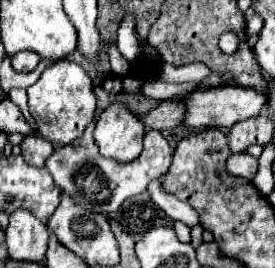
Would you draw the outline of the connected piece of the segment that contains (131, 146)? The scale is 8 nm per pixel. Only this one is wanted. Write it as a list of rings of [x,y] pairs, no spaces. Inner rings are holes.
[[[111,104],[97,120],[93,138],[103,158],[131,162],[143,148],[143,124],[123,104]]]

